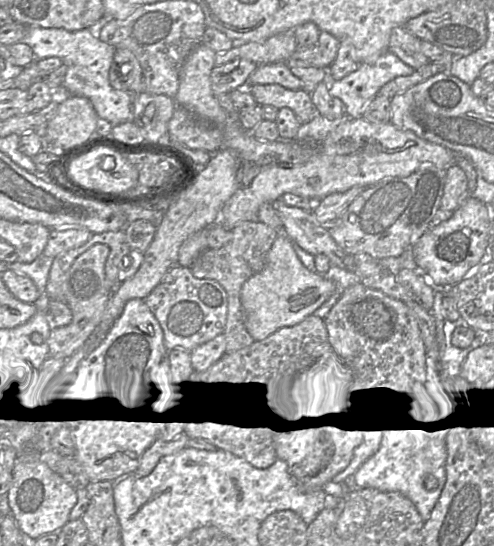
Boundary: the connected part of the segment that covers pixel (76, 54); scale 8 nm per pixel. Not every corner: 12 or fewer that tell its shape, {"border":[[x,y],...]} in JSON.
{"border":[[27,27],[35,60],[67,66],[63,89],[112,126],[133,121],[114,89],[115,48],[95,29]]}

